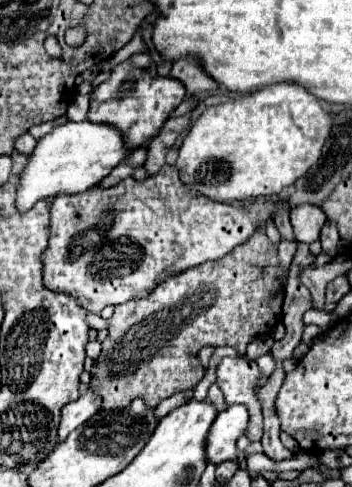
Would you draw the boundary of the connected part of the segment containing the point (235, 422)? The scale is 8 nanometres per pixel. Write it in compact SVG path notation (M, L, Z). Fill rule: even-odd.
M234 404L228 410L220 412L214 420L214 430L210 430L210 446L206 446L206 458L210 464L220 464L224 460L236 460L236 440L244 434L248 426L248 410L242 404Z

